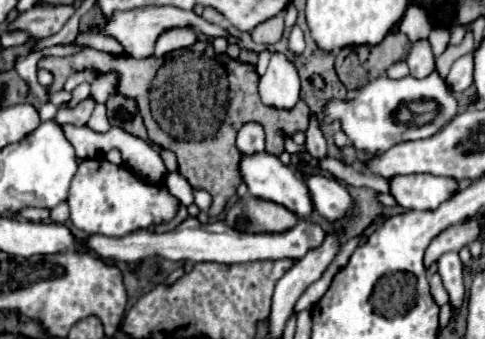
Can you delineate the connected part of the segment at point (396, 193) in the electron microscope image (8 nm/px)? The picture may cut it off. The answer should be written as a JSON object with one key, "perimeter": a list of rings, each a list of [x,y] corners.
{"perimeter":[[[428,173],[396,175],[388,179],[390,193],[404,209],[436,209],[456,193],[456,181]]]}

